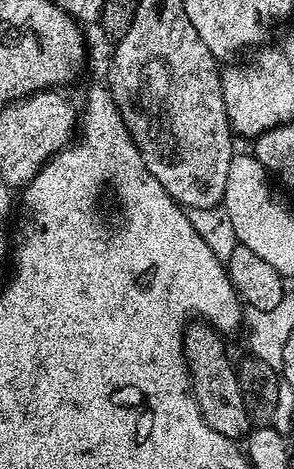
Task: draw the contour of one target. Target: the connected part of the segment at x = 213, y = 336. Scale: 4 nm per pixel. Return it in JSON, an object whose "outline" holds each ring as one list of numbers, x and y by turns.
{"outline":[[191,321,182,335,182,358,190,376,190,389,204,421,216,433,235,441,245,440,252,430,248,413,244,409,244,397,240,393,235,360,226,356,223,336,208,323]]}

